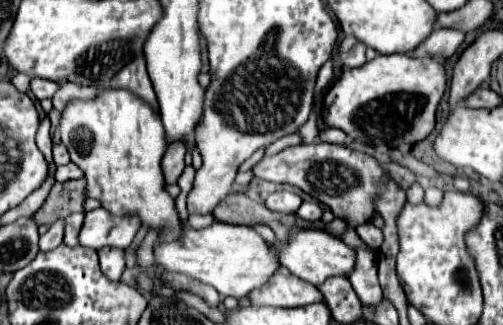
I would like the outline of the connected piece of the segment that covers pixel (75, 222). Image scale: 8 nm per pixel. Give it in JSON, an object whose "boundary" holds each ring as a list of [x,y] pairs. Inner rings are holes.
{"boundary":[[[75,212],[65,218],[65,240],[63,242],[67,246],[77,246],[77,234],[81,230],[81,224],[83,224],[83,212]]]}

